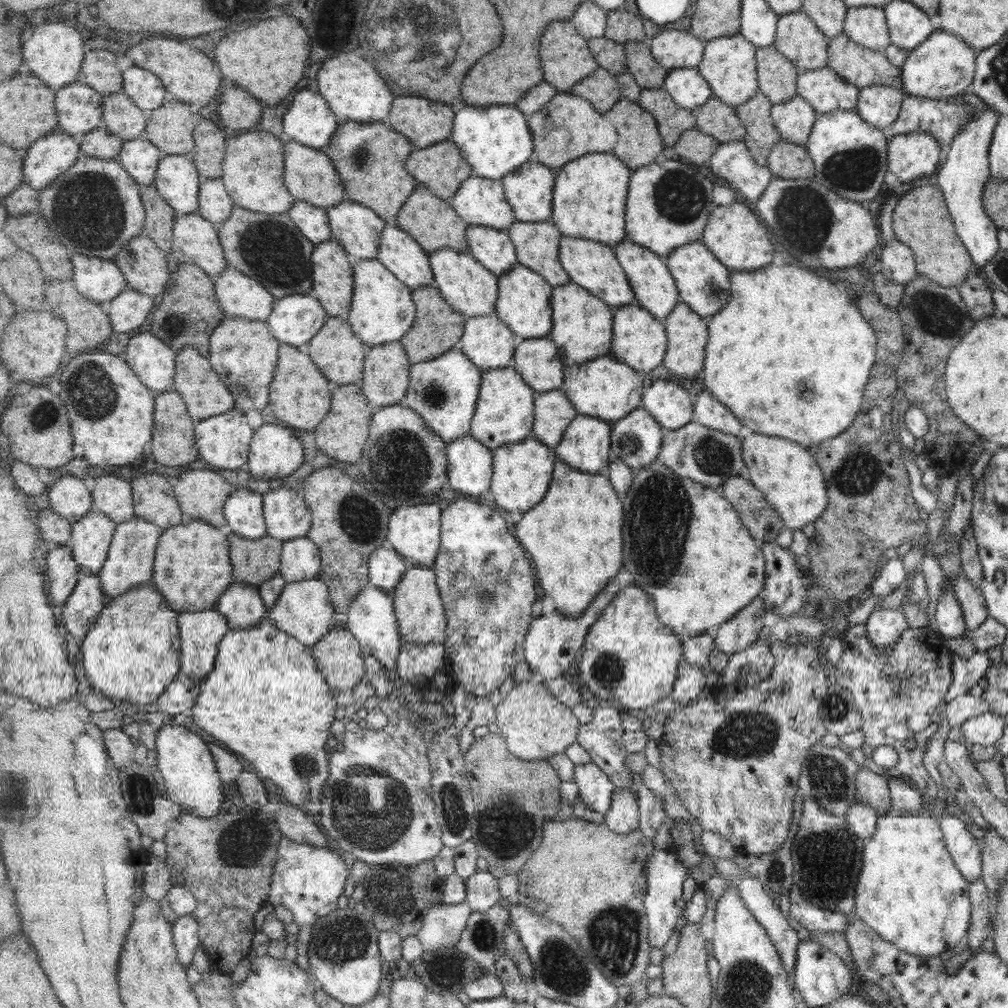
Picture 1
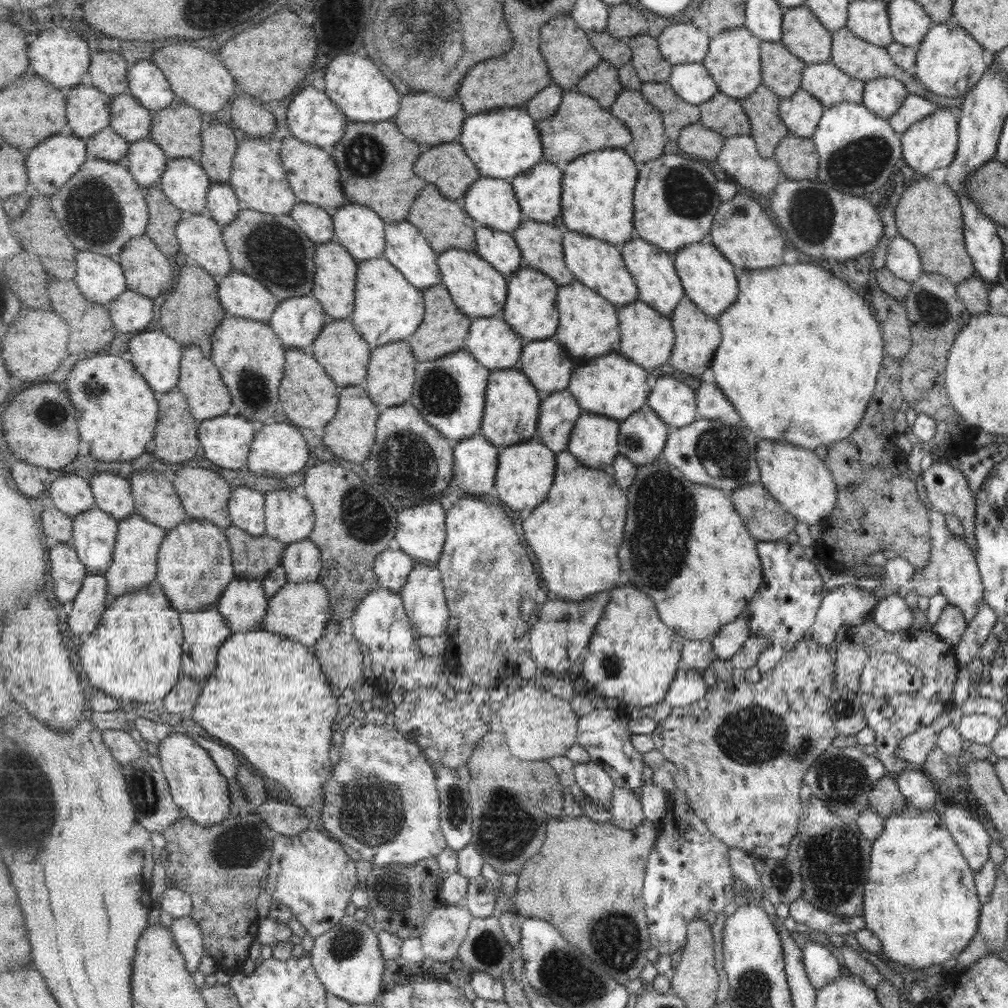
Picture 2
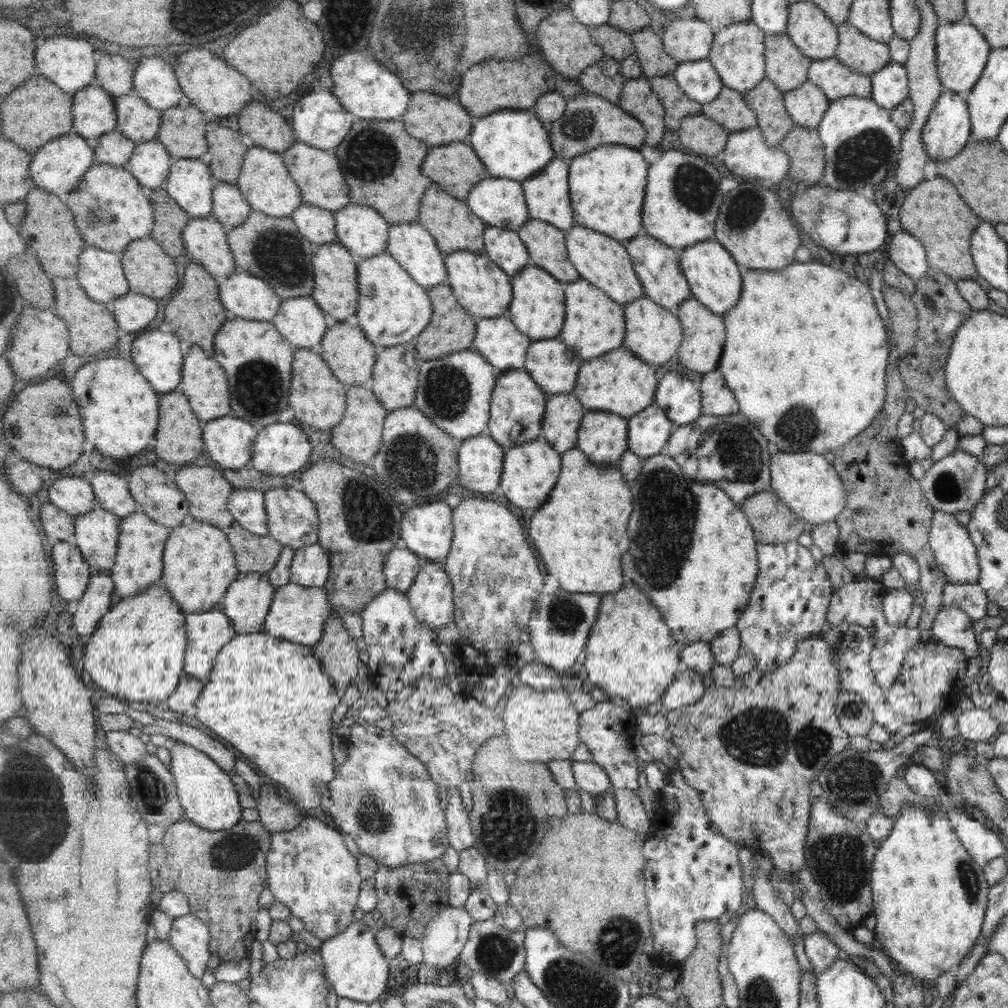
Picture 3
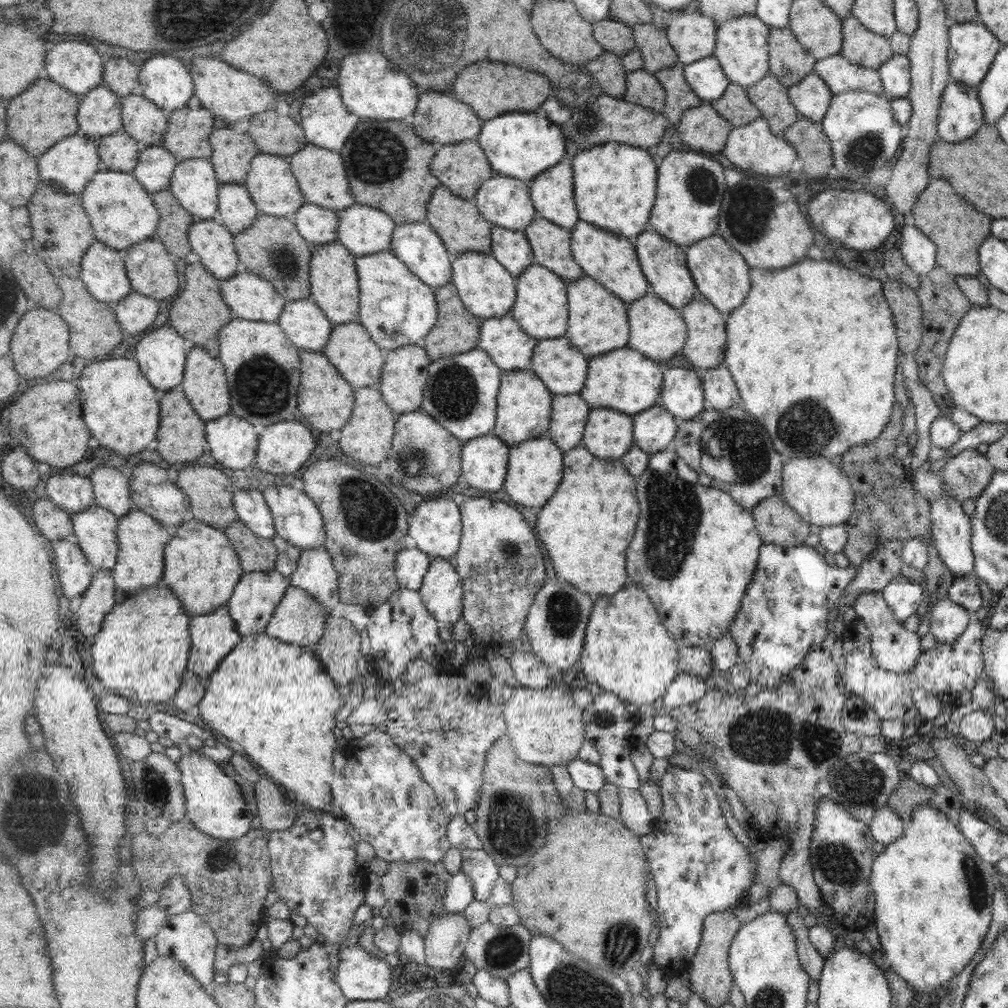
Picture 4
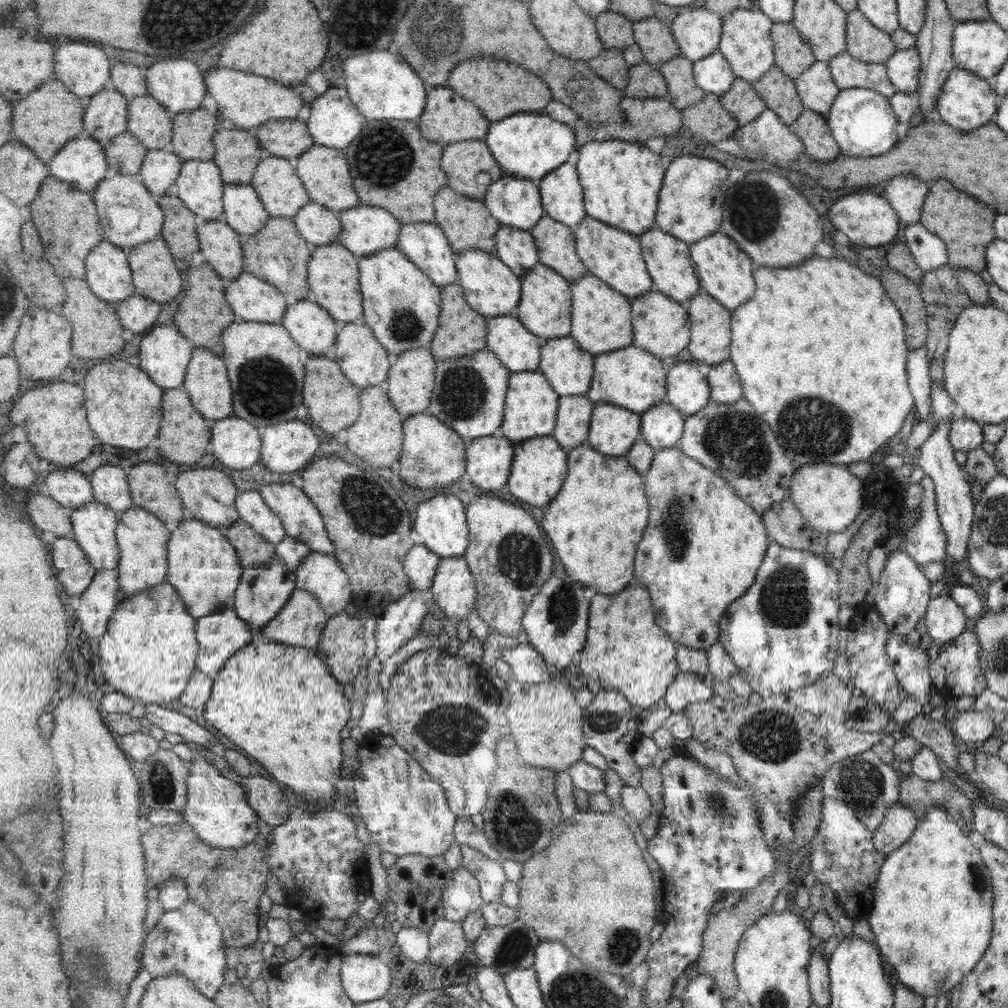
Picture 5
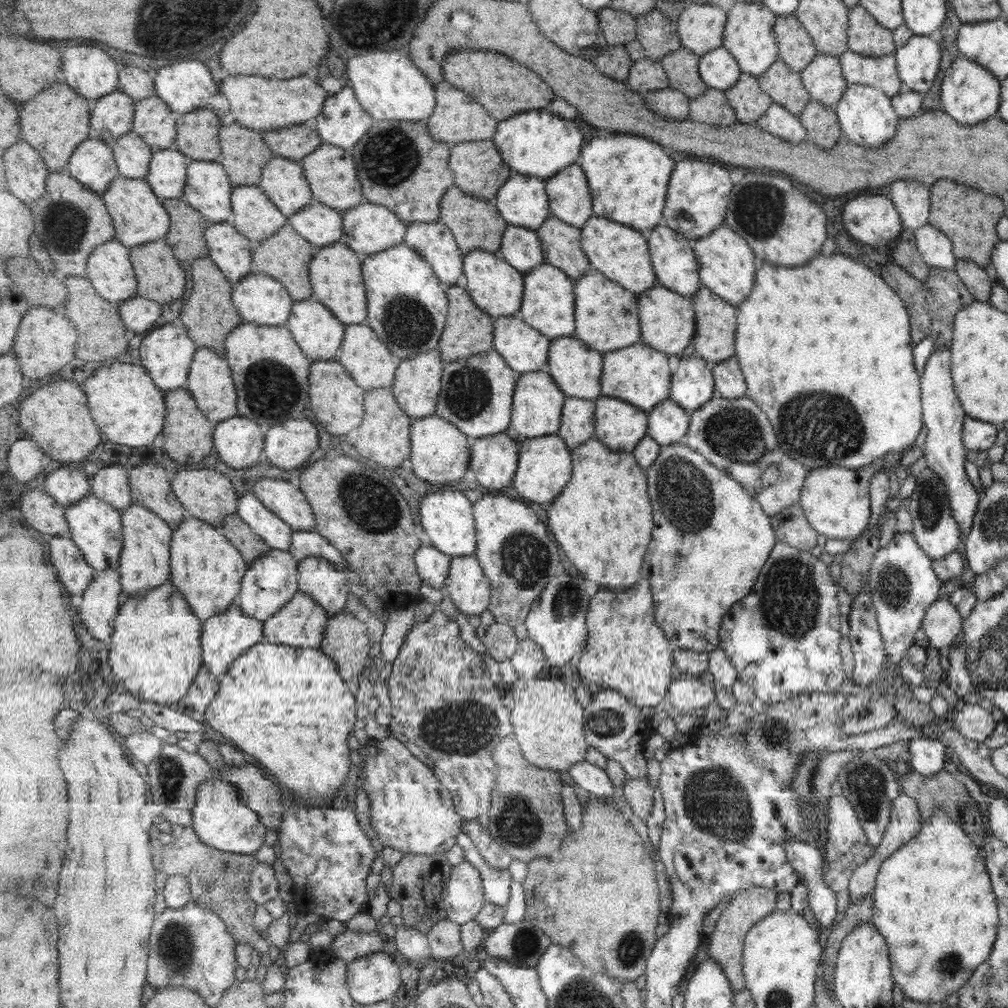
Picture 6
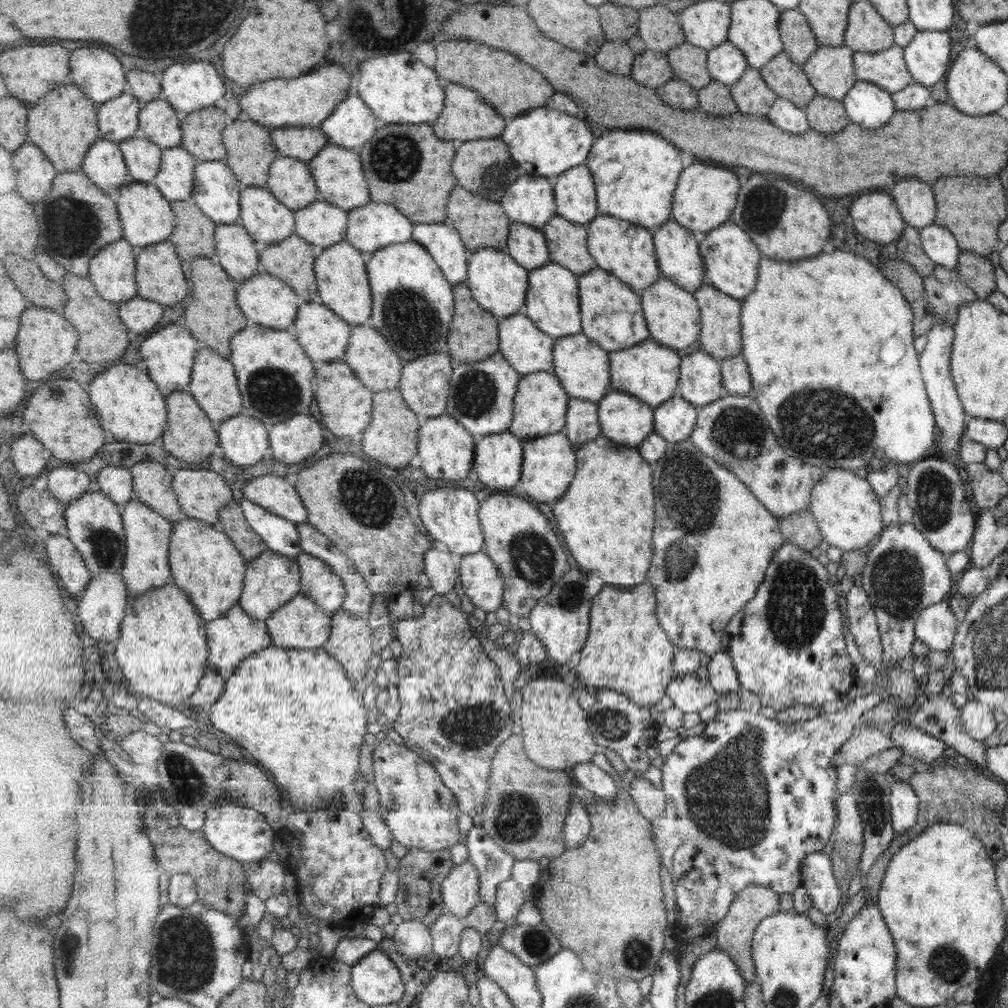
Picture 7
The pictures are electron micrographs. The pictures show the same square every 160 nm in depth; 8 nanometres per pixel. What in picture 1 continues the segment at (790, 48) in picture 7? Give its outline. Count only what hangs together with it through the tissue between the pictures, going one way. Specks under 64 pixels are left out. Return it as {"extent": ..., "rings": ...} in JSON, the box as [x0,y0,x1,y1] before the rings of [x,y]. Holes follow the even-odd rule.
{"extent":[756,44,799,105],"rings":[[[774,44],[758,47],[756,57],[760,91],[767,94],[774,105],[796,95],[796,77],[799,76],[796,66]]]}

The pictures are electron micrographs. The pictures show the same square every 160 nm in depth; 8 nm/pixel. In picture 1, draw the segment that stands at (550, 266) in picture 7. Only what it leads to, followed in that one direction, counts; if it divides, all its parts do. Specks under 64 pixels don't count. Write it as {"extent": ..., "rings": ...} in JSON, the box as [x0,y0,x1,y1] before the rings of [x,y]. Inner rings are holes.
{"extent":[495,263,554,340],"rings":[[[517,263],[500,277],[500,297],[495,313],[507,323],[519,340],[547,337],[553,328],[552,296],[554,286],[535,270]]]}

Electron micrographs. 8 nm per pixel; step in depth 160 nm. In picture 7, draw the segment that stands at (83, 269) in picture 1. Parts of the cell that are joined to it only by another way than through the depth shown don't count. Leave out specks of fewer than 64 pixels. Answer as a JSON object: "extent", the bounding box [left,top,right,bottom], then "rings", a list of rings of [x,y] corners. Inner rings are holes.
{"extent":[88,238,139,303],"rings":[[[124,238],[104,248],[92,258],[88,277],[96,283],[96,289],[103,298],[122,303],[139,296],[136,279],[136,260],[139,249]]]}

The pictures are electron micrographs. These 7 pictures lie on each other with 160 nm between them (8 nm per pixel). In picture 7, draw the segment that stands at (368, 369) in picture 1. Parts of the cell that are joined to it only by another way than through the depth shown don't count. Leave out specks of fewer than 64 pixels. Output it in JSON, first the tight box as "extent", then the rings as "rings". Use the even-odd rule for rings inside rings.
{"extent":[400,351,456,419],"rings":[[[441,351],[431,352],[419,357],[417,360],[408,361],[403,370],[400,380],[400,391],[409,407],[423,419],[445,415],[448,409],[448,394],[452,389],[452,376],[455,370],[456,361],[452,355]]]}

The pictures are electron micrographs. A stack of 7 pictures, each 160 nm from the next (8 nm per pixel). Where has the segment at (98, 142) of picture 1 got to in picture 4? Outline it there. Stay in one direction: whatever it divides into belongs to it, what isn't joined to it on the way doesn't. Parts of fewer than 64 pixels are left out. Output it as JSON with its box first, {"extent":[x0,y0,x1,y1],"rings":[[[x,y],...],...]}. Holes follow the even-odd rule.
{"extent":[99,132,144,173],"rings":[[[127,132],[103,137],[99,145],[103,167],[111,171],[133,173],[143,147],[144,145]]]}

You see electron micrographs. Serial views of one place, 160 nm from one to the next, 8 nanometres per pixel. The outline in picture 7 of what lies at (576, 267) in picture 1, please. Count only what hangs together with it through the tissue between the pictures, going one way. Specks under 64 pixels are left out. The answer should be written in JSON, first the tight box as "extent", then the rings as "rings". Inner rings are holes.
{"extent":[587,214,662,292],"rings":[[[603,214],[597,215],[588,224],[587,229],[588,247],[598,266],[617,275],[617,278],[628,283],[633,290],[642,292],[648,286],[655,284],[662,276],[656,255],[654,231],[622,218]]]}

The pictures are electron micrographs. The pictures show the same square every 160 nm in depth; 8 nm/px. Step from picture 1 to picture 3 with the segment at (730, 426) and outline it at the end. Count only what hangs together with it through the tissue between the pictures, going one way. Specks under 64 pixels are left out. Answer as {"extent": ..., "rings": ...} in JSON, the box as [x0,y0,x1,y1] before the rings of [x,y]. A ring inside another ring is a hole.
{"extent":[698,369,740,417],"rings":[[[718,369],[703,373],[698,387],[703,398],[702,415],[723,417],[740,412],[740,402],[736,399],[736,394]]]}

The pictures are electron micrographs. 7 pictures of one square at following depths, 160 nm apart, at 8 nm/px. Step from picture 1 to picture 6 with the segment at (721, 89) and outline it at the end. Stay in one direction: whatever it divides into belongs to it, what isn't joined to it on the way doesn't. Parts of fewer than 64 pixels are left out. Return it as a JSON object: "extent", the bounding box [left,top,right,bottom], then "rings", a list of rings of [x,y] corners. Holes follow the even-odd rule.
{"extent":[724,2,779,77],"rings":[[[763,2],[737,3],[728,11],[728,21],[724,30],[724,47],[735,55],[742,73],[759,77],[769,71],[769,68],[779,59],[777,37],[774,33],[777,17]]]}

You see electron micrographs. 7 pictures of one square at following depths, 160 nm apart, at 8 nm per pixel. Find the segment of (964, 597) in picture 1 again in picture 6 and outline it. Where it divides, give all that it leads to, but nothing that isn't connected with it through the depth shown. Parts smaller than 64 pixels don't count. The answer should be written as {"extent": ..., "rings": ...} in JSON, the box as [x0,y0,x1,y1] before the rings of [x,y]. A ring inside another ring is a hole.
{"extent":[918,346,978,537],"rings":[[[948,346],[934,348],[918,377],[923,420],[923,433],[920,438],[922,457],[925,459],[926,468],[937,475],[945,486],[944,493],[948,499],[950,513],[957,523],[960,536],[965,537],[972,525],[978,494],[969,483],[964,470],[966,449],[961,441],[961,432],[962,422],[966,416],[953,390],[953,381],[950,377],[950,348]]]}

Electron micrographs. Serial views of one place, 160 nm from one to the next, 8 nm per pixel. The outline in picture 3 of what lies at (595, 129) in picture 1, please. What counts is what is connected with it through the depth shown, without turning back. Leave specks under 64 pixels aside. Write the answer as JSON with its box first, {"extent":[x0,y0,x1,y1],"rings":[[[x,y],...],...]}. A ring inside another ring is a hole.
{"extent":[547,92,648,162],"rings":[[[585,92],[567,101],[567,112],[559,120],[547,125],[552,147],[567,162],[595,150],[599,145],[623,145],[639,149],[648,138],[644,123],[616,103],[609,102],[609,99]]]}

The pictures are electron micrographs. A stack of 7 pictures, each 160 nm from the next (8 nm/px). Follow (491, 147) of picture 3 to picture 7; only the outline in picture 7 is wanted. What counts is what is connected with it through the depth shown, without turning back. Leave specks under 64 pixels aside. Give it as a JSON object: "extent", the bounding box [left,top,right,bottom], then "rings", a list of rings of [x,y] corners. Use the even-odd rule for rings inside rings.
{"extent":[503,106,595,179],"rings":[[[551,106],[532,108],[509,122],[503,139],[524,174],[556,179],[566,170],[583,165],[592,152],[595,134],[587,118],[579,120]]]}

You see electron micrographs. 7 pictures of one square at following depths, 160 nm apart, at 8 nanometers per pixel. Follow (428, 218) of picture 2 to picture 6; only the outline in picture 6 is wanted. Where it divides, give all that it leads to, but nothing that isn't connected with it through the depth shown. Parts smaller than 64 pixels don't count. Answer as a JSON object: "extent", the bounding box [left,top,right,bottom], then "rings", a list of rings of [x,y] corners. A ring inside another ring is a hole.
{"extent":[439,184,509,256],"rings":[[[455,184],[449,187],[448,192],[445,193],[441,206],[439,222],[444,223],[456,235],[457,244],[465,255],[468,252],[481,249],[501,256],[504,232],[509,225],[503,219],[503,215],[494,201],[491,202],[475,196],[469,196],[469,193]]]}

